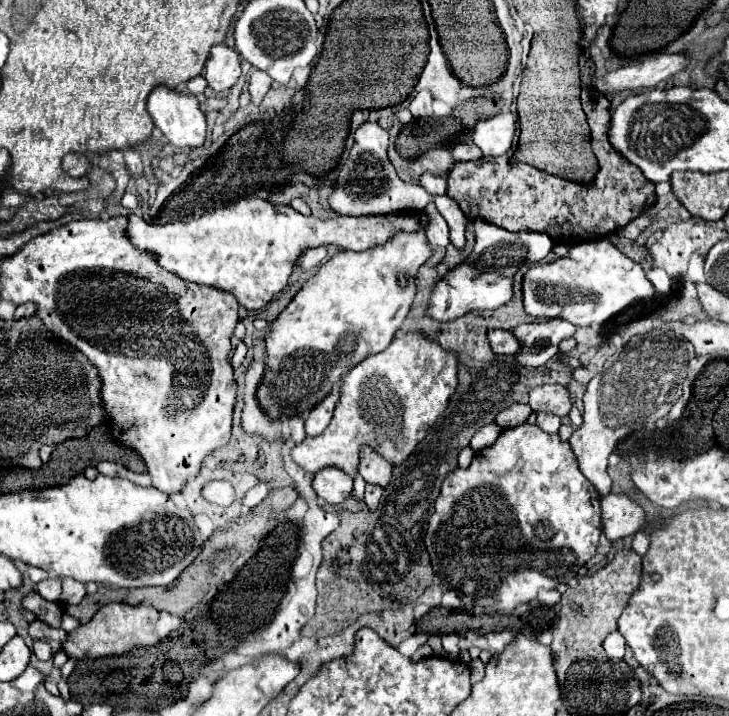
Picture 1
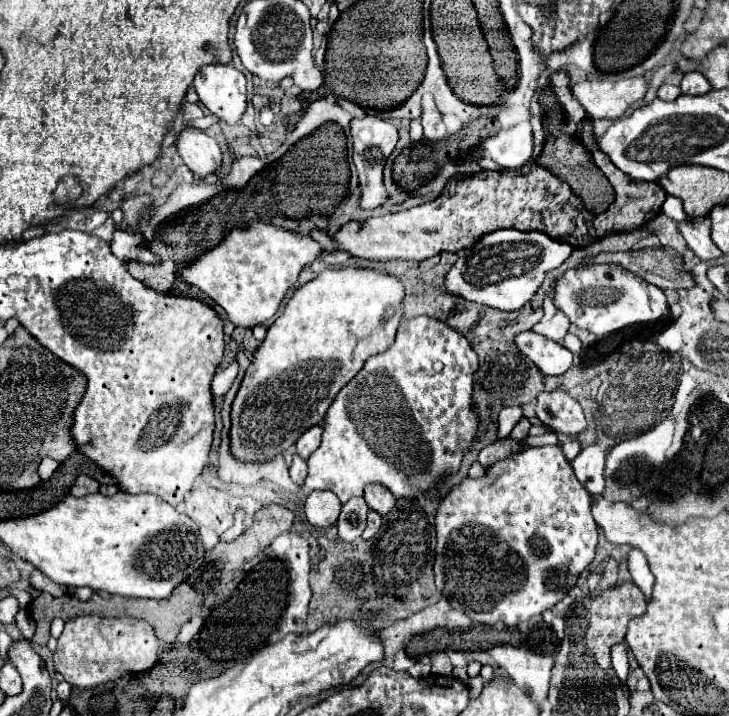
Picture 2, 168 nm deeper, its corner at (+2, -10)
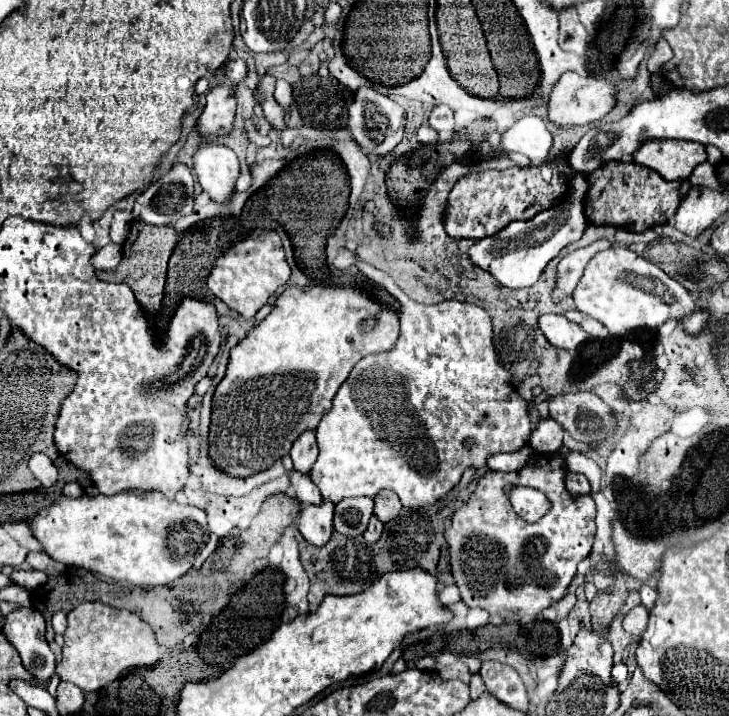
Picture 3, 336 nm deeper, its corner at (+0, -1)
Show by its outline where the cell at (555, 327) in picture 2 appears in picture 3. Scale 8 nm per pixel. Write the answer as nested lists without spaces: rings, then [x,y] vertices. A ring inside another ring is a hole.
[[[598,239],[598,241],[590,243],[588,247],[582,247],[582,249],[578,249],[578,251],[568,253],[568,255],[560,261],[560,265],[558,265],[558,285],[556,285],[554,293],[552,293],[554,301],[560,301],[562,297],[570,295],[570,293],[574,291],[576,283],[580,281],[586,263],[588,263],[596,253],[600,253],[600,251],[604,251],[604,249],[610,249],[610,245],[612,245],[612,243],[610,243],[608,239]]]

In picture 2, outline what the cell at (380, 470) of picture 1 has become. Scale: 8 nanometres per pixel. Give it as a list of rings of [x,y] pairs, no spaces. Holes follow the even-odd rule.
[[[368,484],[364,488],[364,500],[366,500],[366,504],[372,510],[376,510],[382,516],[388,514],[392,510],[394,502],[396,502],[394,494],[386,486],[382,486],[382,484]]]

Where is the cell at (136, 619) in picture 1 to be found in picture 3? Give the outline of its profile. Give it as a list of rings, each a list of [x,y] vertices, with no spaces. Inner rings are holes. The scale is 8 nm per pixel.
[[[82,603],[72,613],[68,613],[68,629],[64,633],[62,659],[60,659],[60,663],[56,663],[56,675],[60,677],[60,681],[74,683],[82,691],[100,691],[104,685],[119,679],[126,669],[152,667],[160,661],[160,657],[162,657],[162,651],[154,639],[152,629],[136,613],[118,611],[104,603]]]

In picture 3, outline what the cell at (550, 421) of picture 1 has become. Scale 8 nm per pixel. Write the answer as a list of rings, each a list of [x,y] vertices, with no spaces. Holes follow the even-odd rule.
[[[396,287],[396,299],[402,303],[400,337],[398,337],[396,345],[386,353],[364,357],[362,361],[358,361],[358,365],[354,365],[354,369],[350,371],[350,377],[338,389],[338,393],[332,401],[332,409],[320,419],[320,423],[316,427],[316,441],[318,441],[320,453],[318,453],[318,459],[310,471],[310,477],[312,477],[312,483],[320,489],[324,501],[338,503],[338,501],[350,499],[350,497],[374,499],[378,495],[378,491],[392,489],[394,493],[398,493],[404,509],[434,505],[460,481],[462,473],[468,467],[472,467],[476,471],[486,469],[486,461],[490,455],[496,455],[502,451],[518,451],[518,449],[526,447],[530,441],[530,433],[532,433],[530,403],[524,401],[524,397],[518,393],[516,383],[514,383],[514,375],[506,367],[502,367],[502,363],[498,361],[498,353],[496,353],[494,341],[492,341],[494,331],[492,331],[490,313],[476,303],[466,303],[466,301],[456,301],[456,299],[448,299],[448,301],[442,301],[438,305],[422,305],[422,303],[408,299],[398,287]]]

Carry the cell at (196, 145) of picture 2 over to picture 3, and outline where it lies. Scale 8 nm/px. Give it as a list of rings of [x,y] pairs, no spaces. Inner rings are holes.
[[[204,145],[194,155],[194,171],[202,189],[216,203],[230,203],[240,175],[238,157],[230,147]]]

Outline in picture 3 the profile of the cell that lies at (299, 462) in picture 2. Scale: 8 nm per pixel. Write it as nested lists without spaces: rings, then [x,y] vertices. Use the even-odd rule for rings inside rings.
[[[290,473],[290,479],[292,479],[292,489],[294,489],[294,495],[296,495],[298,501],[310,503],[310,505],[320,505],[322,503],[318,487],[312,485],[310,475],[302,477],[302,473]]]

